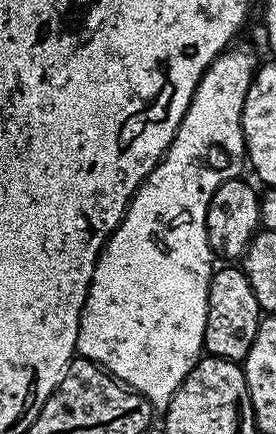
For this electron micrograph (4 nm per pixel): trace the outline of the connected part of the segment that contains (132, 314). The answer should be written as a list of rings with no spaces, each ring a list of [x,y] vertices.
[[[235,47],[221,51],[208,66],[168,151],[129,199],[122,221],[100,250],[80,314],[77,352],[104,368],[125,387],[138,391],[156,413],[167,411],[178,385],[182,385],[204,351],[208,286],[214,270],[214,256],[206,237],[206,209],[218,185],[237,178],[246,167],[242,109],[258,62],[254,52]]]

